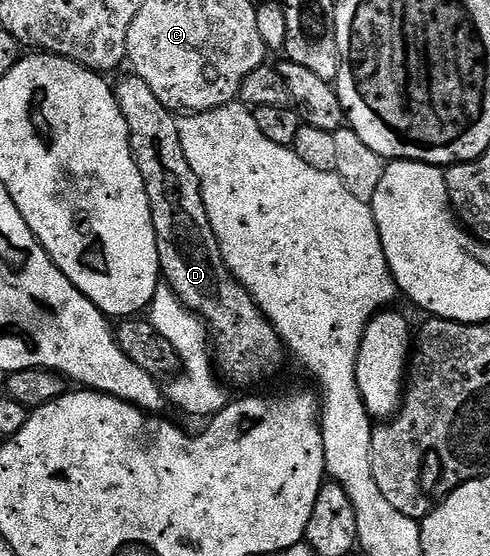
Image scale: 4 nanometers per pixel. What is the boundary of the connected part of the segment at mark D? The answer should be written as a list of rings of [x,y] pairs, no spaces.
[[[128,73],[125,79],[115,80],[114,90],[118,109],[122,109],[122,117],[126,117],[126,125],[130,129],[132,156],[146,185],[163,282],[178,296],[187,311],[195,313],[207,327],[210,343],[214,348],[215,370],[233,388],[252,387],[255,383],[262,382],[267,375],[274,374],[283,365],[286,348],[272,328],[272,322],[260,312],[260,306],[252,300],[247,289],[229,273],[227,265],[220,257],[220,246],[214,237],[202,201],[200,182],[198,177],[194,177],[194,169],[190,169],[190,161],[186,161],[186,153],[182,153],[182,137],[178,133],[177,116],[166,105],[162,105],[162,101],[154,97],[150,85],[146,85],[146,81],[142,81],[142,77],[134,73]]]

